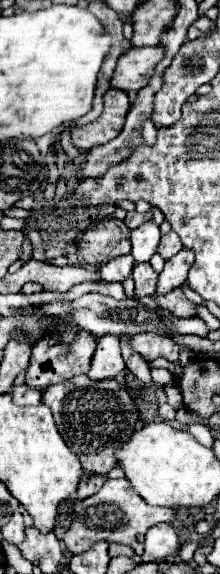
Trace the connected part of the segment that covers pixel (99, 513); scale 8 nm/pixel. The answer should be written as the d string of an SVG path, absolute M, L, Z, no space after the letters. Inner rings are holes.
M108 479L104 483L104 487L86 499L66 499L60 507L58 507L58 519L56 519L56 527L54 527L54 535L58 537L58 541L62 541L70 553L84 553L92 543L104 539L110 543L126 543L132 545L138 553L138 533L146 533L150 527L158 525L158 523L170 523L174 521L174 509L168 507L152 507L148 503L144 503L144 499L140 495L136 495L130 489L128 479ZM64 509L74 509L74 513L70 515L72 523L70 527L64 527L64 519L68 517L64 513Z

